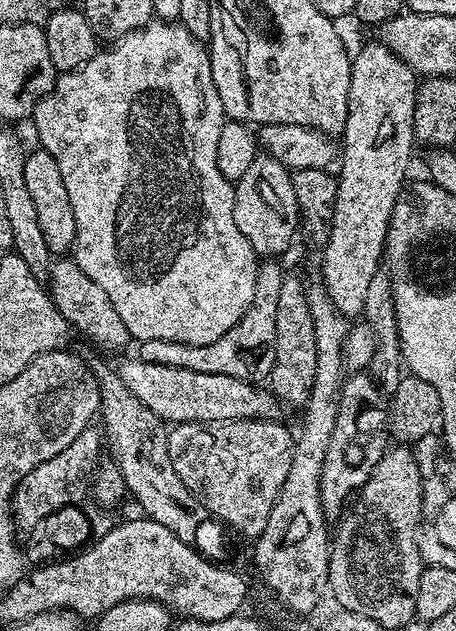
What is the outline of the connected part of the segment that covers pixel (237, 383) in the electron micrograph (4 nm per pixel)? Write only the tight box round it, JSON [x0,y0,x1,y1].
[118,357,282,424]

